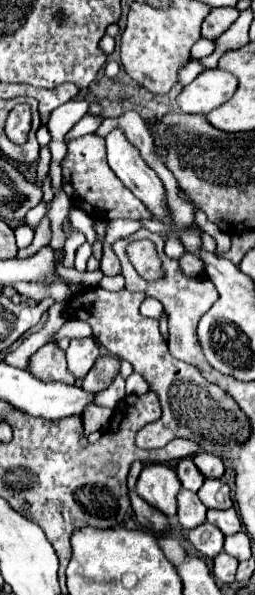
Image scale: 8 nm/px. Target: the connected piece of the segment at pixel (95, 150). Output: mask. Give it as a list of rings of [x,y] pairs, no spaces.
[[[88,134],[68,142],[68,154],[62,162],[62,174],[64,174],[64,188],[70,190],[70,198],[74,202],[84,202],[76,206],[80,206],[86,214],[94,216],[96,220],[116,220],[116,218],[154,220],[152,214],[148,214],[146,206],[116,178],[116,174],[112,174],[106,162],[104,138]]]

